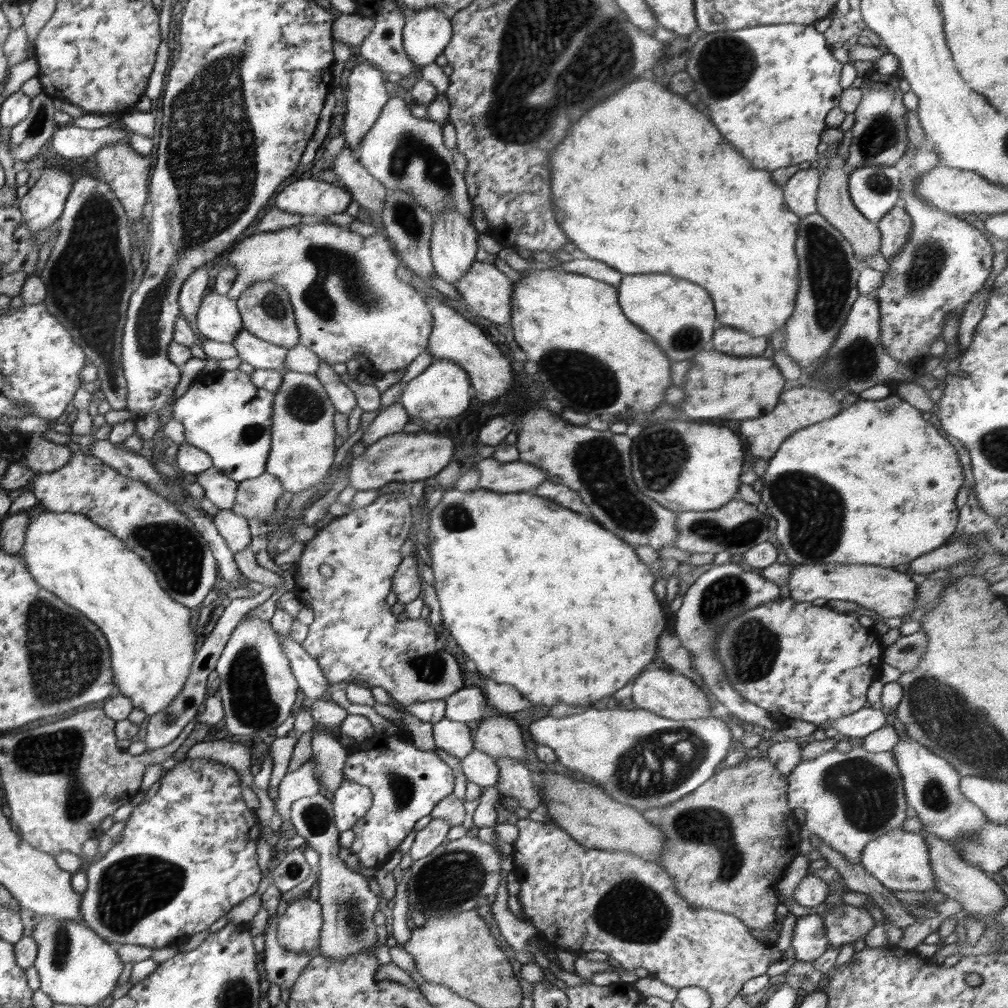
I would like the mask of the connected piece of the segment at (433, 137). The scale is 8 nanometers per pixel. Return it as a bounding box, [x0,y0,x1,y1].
[356,97,472,225]

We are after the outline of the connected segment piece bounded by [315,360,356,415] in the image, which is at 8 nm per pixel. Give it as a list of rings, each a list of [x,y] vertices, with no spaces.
[[[321,360],[315,375],[324,386],[334,409],[342,414],[346,413],[349,415],[356,406],[356,397],[352,389],[342,382],[340,375],[334,372],[332,365]]]

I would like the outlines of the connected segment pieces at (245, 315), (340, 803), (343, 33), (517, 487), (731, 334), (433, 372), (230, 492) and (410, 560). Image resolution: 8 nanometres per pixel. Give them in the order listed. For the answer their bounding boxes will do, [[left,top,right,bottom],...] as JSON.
[[236,280,299,349],[330,779,373,833],[331,14,375,46],[477,457,549,494],[712,326,767,356],[400,359,473,420],[196,467,238,510],[392,550,425,604]]

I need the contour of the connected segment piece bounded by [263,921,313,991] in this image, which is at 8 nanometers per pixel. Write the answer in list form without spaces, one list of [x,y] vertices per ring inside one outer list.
[[[274,921],[268,922],[263,934],[266,938],[263,965],[268,981],[276,984],[280,991],[291,990],[292,986],[305,972],[313,956],[306,952],[290,952],[278,944],[275,939]]]

